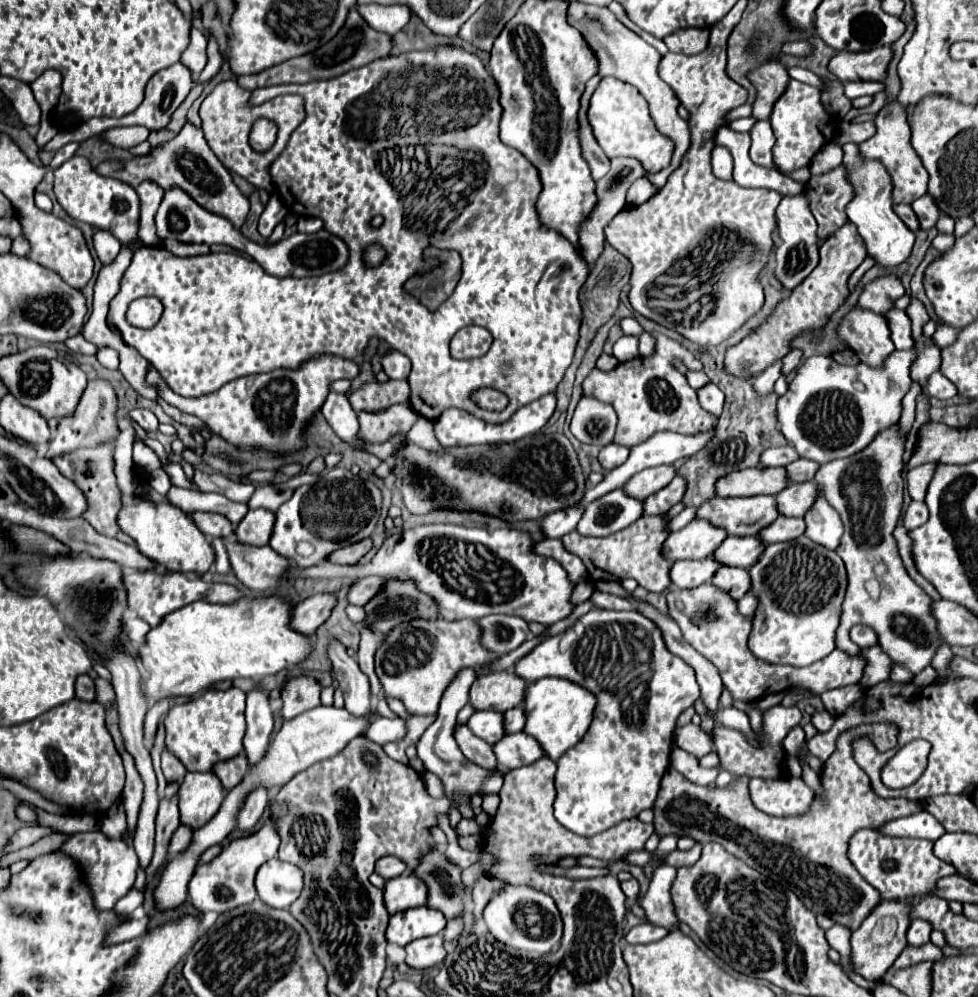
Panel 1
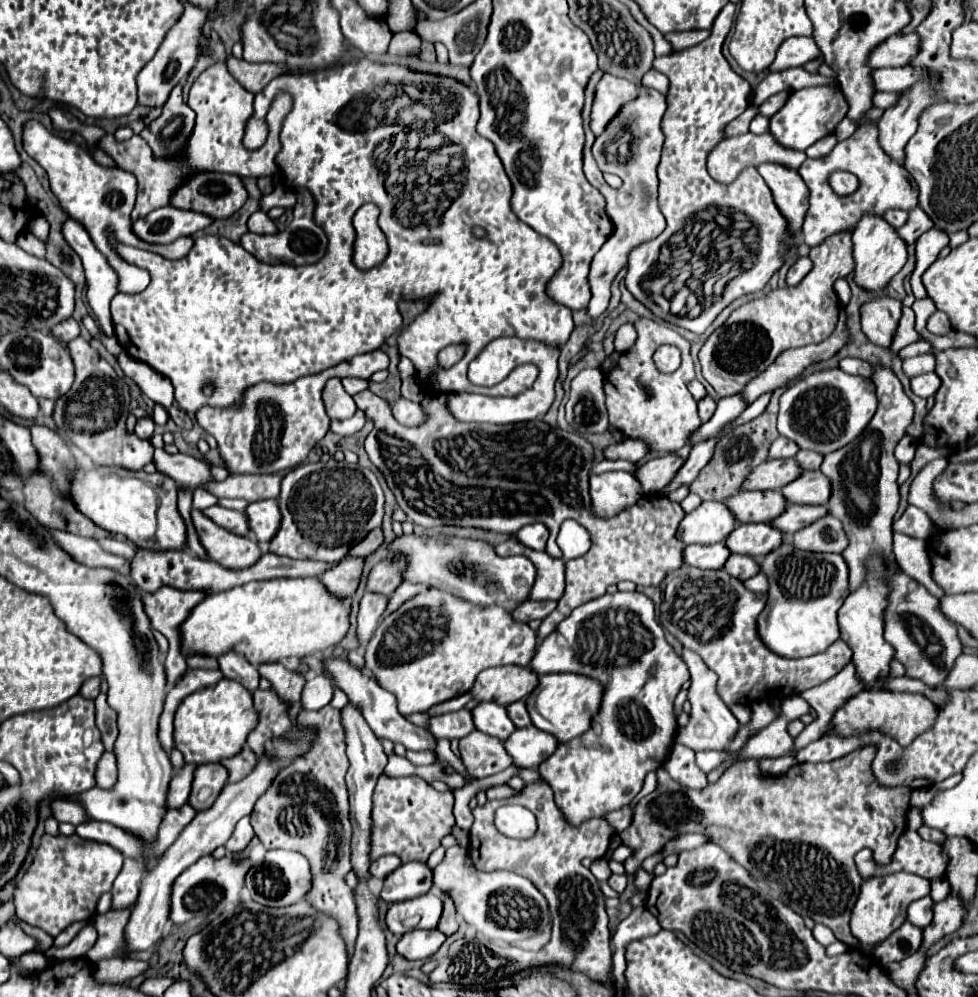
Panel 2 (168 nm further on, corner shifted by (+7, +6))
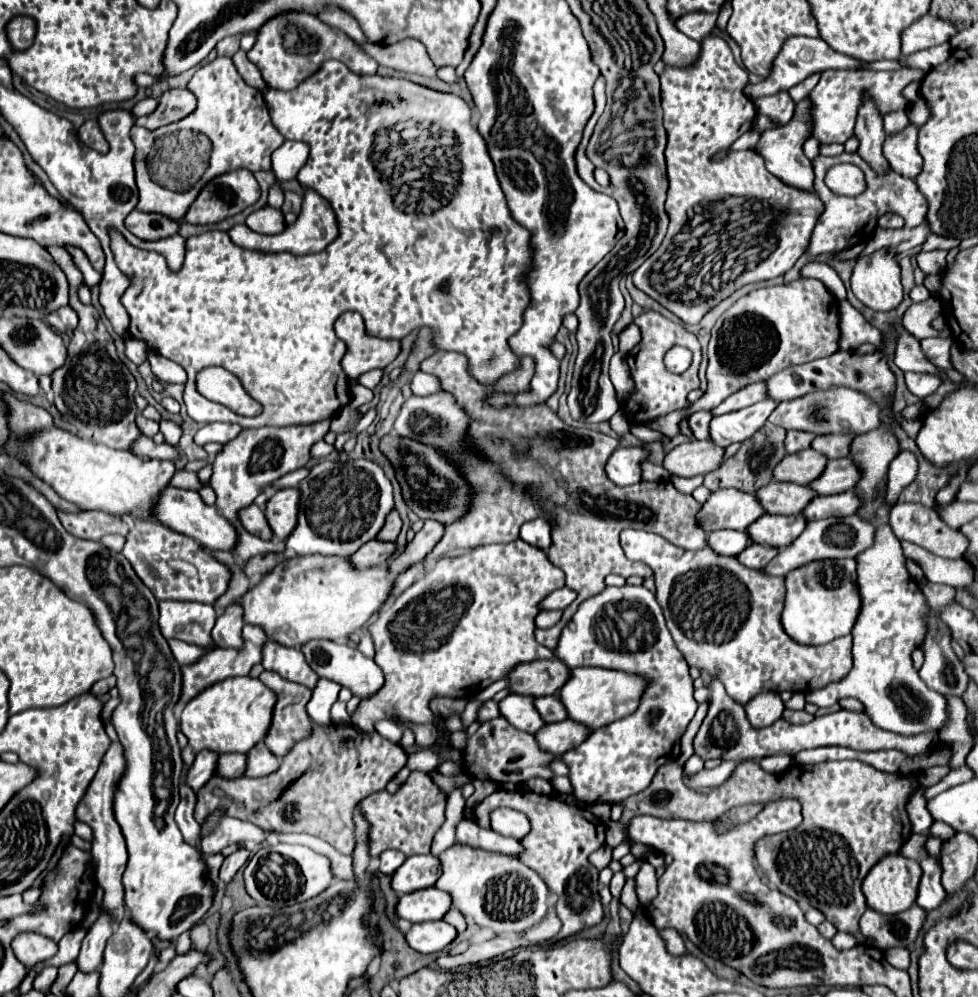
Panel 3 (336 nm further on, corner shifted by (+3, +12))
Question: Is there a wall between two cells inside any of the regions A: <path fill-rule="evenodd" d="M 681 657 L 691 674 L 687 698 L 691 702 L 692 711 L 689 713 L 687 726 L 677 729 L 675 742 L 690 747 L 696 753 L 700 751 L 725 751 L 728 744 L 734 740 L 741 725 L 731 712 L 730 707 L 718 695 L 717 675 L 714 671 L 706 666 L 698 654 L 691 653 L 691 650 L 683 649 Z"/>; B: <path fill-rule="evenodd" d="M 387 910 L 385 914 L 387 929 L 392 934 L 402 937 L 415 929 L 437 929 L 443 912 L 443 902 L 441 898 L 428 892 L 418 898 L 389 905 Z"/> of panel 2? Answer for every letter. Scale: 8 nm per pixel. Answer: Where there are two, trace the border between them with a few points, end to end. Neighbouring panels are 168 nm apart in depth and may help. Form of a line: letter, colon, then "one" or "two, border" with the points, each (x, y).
A: one
B: one

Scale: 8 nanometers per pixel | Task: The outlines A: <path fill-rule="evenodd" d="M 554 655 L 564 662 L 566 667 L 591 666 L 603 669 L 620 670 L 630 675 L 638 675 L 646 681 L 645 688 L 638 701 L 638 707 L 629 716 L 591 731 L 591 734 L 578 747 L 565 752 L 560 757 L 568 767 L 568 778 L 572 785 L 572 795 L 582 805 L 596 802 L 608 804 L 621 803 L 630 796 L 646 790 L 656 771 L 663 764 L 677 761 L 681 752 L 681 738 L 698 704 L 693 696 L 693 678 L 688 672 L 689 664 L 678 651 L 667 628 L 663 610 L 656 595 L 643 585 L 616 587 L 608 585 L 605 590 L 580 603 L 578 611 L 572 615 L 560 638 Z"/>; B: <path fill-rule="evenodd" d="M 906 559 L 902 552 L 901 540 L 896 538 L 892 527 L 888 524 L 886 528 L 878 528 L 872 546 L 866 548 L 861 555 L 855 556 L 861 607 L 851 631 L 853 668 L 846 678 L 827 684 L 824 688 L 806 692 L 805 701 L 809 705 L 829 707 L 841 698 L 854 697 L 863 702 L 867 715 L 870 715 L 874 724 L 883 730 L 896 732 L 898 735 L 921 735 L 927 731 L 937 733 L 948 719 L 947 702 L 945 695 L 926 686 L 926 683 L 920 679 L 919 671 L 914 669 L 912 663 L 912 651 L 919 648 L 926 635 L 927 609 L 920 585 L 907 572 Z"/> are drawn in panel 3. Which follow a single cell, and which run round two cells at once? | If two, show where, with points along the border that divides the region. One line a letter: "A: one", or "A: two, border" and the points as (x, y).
A: one
B: one

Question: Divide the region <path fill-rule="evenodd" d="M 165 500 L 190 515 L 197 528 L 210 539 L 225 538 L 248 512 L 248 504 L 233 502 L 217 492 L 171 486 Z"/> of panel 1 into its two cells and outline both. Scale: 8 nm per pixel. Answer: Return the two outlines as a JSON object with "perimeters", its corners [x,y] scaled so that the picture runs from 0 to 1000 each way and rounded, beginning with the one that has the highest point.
{"perimeters":[[[[175,487],[169,502],[184,510],[188,516],[195,517],[200,513],[224,515],[241,527],[254,514],[254,506],[238,504],[222,493],[206,493],[202,490]]],[[[217,513],[196,514],[194,520],[215,541],[230,540],[239,534],[239,526],[230,518]]]]}

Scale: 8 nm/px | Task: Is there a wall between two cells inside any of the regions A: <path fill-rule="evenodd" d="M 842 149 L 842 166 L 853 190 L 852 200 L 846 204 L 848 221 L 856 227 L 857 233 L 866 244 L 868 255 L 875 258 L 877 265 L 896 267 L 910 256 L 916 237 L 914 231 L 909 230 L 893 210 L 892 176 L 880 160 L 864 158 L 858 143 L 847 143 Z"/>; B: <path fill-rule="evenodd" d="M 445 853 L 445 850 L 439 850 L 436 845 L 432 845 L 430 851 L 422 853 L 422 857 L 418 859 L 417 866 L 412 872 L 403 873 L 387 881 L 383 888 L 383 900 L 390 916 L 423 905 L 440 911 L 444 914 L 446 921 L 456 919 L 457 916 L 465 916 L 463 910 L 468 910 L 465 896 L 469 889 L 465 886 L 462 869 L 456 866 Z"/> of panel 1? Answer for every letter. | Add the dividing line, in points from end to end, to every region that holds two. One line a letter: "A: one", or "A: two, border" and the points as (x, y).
A: one
B: two, border (410, 872), (424, 884), (427, 891), (426, 904)

